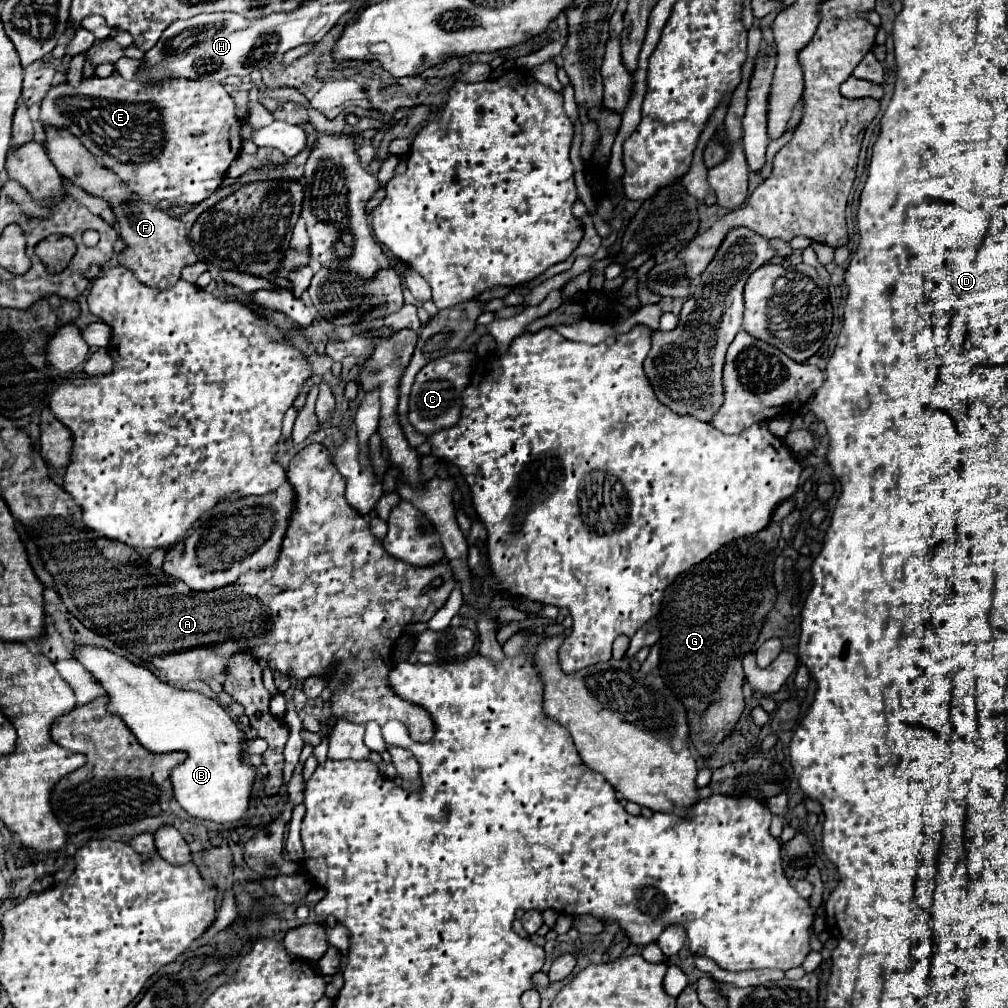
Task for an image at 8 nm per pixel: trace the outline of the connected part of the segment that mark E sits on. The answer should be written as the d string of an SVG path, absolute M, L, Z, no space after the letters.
M119 73L107 79L97 75L83 77L77 87L61 83L49 89L41 101L39 121L43 127L69 129L81 143L101 161L103 167L117 173L129 189L133 189L145 201L171 201L183 203L191 209L205 201L223 181L233 159L241 153L241 121L235 117L235 101L221 83L187 81L177 77L171 81L159 81L159 85L139 85L139 81L125 81Z

